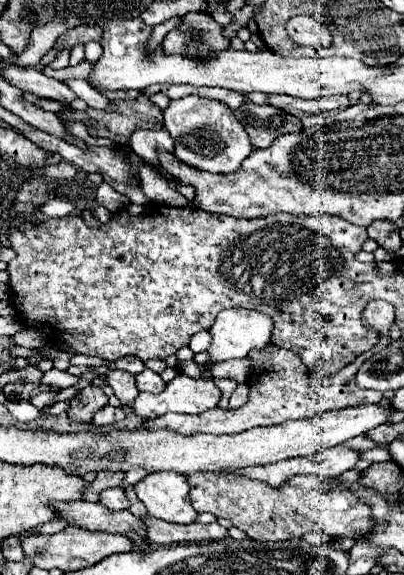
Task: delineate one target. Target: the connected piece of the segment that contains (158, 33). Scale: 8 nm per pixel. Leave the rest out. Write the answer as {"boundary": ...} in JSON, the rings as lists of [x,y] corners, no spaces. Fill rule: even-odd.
{"boundary":[[[171,19],[171,21],[161,23],[159,27],[153,27],[153,33],[151,33],[151,37],[149,37],[149,51],[153,53],[153,51],[157,49],[157,45],[161,45],[163,37],[165,37],[171,29],[175,29],[179,23],[181,23],[181,19]]]}

